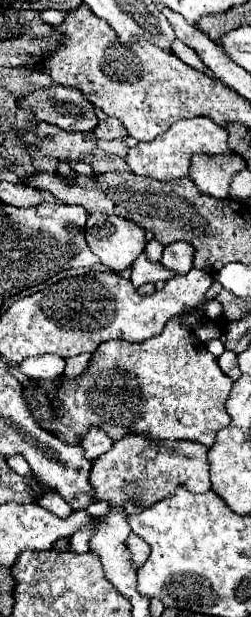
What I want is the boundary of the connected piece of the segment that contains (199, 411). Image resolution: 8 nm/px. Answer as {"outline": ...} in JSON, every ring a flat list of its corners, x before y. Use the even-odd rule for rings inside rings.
{"outline":[[185,307,181,315,175,315,165,325,161,335,151,337,145,343,125,343,119,339,101,343,101,347,97,347,97,351,93,353,93,363,89,363,89,371,85,371,81,379,65,379,65,375,61,375,57,381,29,381,29,385,23,387,23,397,37,399,37,407,31,407,37,425,53,433,63,443,71,445,81,445,85,433,91,427,99,427,113,441,137,433,157,441,183,439,201,443,207,449,213,447,217,433,231,421,225,411,225,401,235,381,221,371,217,359,193,335,193,329,189,329,181,321,181,317,187,313,191,313,189,307]]}

